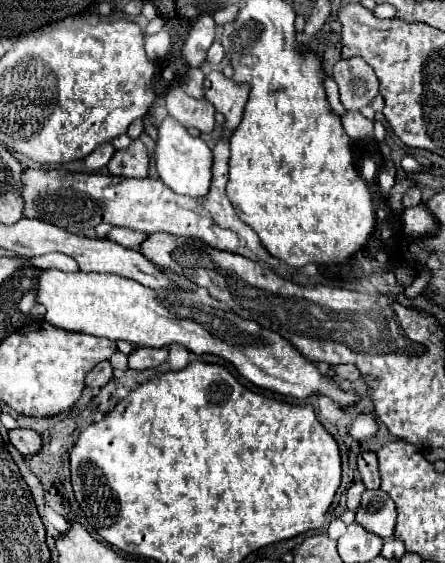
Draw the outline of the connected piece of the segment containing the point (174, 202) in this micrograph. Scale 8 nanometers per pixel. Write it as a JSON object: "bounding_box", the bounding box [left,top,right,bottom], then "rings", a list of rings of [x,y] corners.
{"bounding_box":[20,137,280,265],"rings":[[[224,137],[212,149],[214,167],[212,167],[212,187],[208,197],[194,199],[176,195],[160,179],[126,179],[102,173],[72,173],[66,169],[32,169],[26,167],[20,183],[24,197],[24,217],[48,221],[56,227],[68,231],[92,231],[100,223],[112,223],[116,227],[130,227],[134,231],[158,233],[166,231],[180,237],[200,237],[204,243],[216,249],[238,253],[254,261],[266,261],[268,265],[278,265],[280,261],[270,257],[256,233],[248,229],[238,217],[228,201],[224,187],[228,181],[228,143],[230,137]]]}

